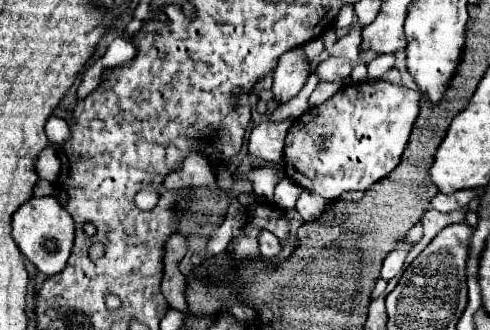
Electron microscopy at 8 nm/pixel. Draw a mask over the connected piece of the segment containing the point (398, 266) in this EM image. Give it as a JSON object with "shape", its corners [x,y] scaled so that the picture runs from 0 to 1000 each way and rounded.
{"shape":[[[814,721],[810,745],[790,770],[790,782],[782,788],[782,818],[778,818],[778,842],[798,848],[806,836],[822,830],[822,794],[831,782],[831,770],[839,764],[843,739],[831,733],[831,721]]]}

